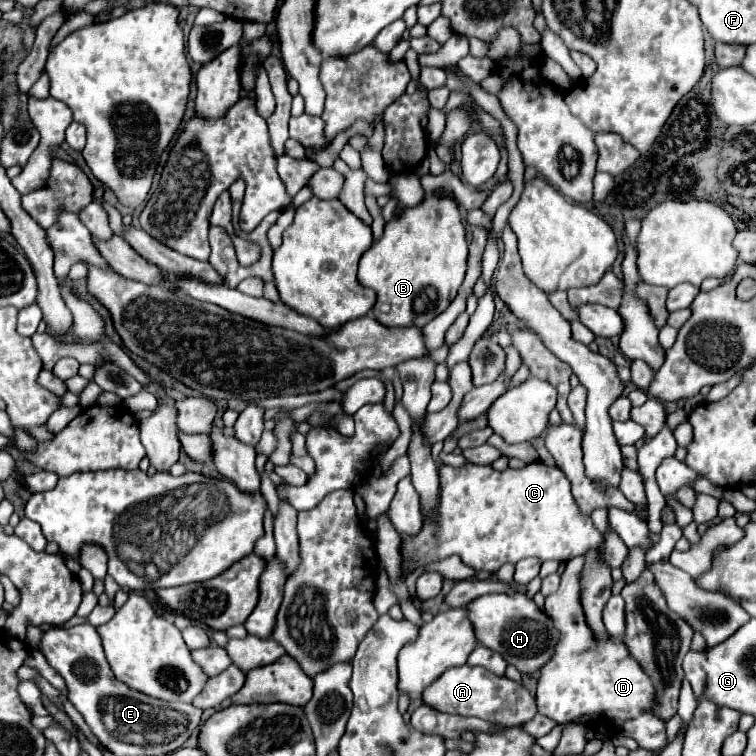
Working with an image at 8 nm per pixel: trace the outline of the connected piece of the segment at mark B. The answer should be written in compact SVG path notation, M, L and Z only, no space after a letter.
M436 194L426 196L416 208L406 208L400 218L394 218L386 224L384 236L362 256L358 268L358 280L376 290L376 304L372 308L374 318L388 328L396 326L426 326L432 318L442 314L448 304L456 298L456 292L466 274L468 260L468 242L462 226L462 216L452 198L438 198Z

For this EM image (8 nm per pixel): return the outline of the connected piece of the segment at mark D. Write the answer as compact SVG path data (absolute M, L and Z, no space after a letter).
M582 556L572 558L566 564L566 570L562 574L562 582L556 594L550 594L546 598L546 612L554 618L554 624L562 632L562 642L558 642L558 650L554 652L554 658L546 664L546 668L540 670L540 680L536 688L538 698L538 712L546 714L558 724L566 724L580 716L598 716L596 722L602 722L608 730L614 730L614 718L634 718L634 714L640 714L642 710L650 710L650 678L646 678L646 672L634 662L634 658L628 654L626 646L622 642L602 642L602 646L594 646L594 634L590 634L590 628L586 626L586 618L582 614L580 606L580 572L584 568Z

